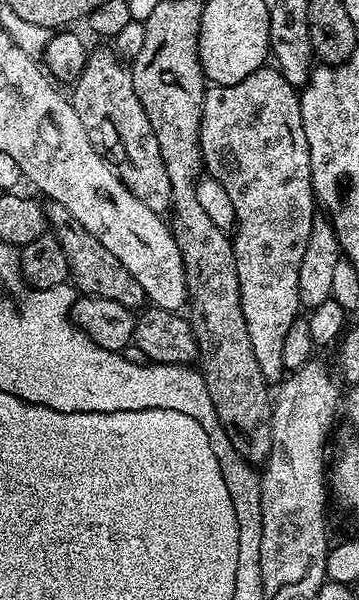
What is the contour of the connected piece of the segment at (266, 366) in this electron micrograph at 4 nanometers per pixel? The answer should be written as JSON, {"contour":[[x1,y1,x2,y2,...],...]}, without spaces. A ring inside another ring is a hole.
{"contour":[[275,68,255,70,246,80,238,80,238,84,229,86,209,85,204,91,204,107,202,108,202,124,200,125,200,155,204,158,203,169,211,177,216,178,226,188,226,196,230,196,230,204,234,206,236,224,232,238,232,251,236,257,238,272,238,288,242,316,246,316,246,332,250,332,250,348,254,348,254,360,258,360,258,369,270,384,284,381,286,371,282,360,282,340,286,340,286,332,296,318,301,317,302,305,299,298,299,269,302,256,305,255,307,241,311,236,311,224,318,217,318,202,312,192,312,173,310,172,310,148,306,144,306,128,302,128,302,112,300,111,300,96,297,87,292,86]]}

